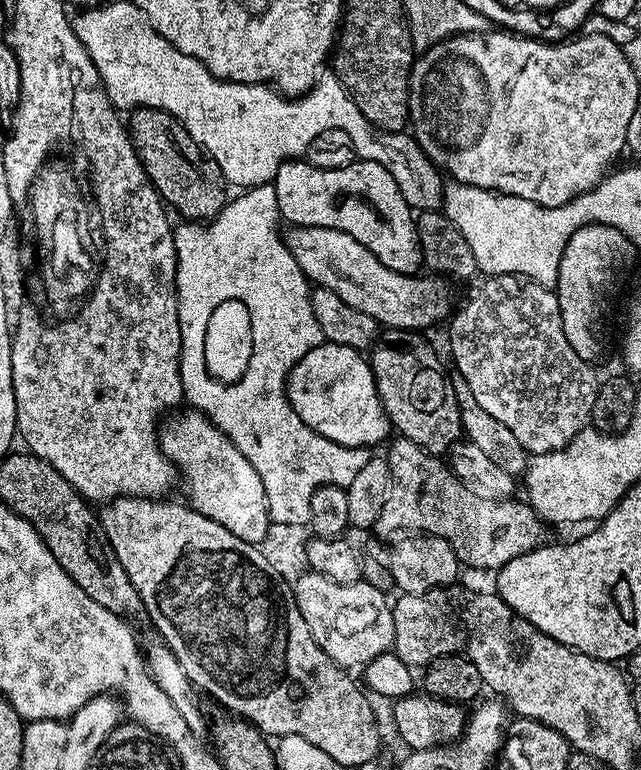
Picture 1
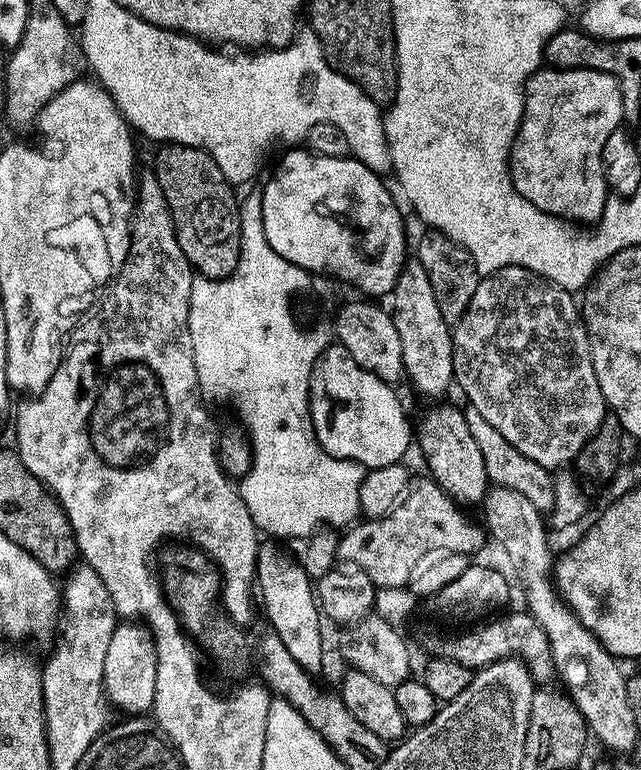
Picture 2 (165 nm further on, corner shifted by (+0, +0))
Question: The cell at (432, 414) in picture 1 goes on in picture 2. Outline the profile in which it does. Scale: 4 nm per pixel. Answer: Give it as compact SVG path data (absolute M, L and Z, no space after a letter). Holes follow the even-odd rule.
M440 402L433 412L428 412L418 420L418 448L428 463L427 475L436 485L452 497L457 504L479 505L488 493L490 481L486 472L486 462L482 459L482 450L478 442L474 442L474 434L470 434L470 426L466 426L463 411L452 404Z

